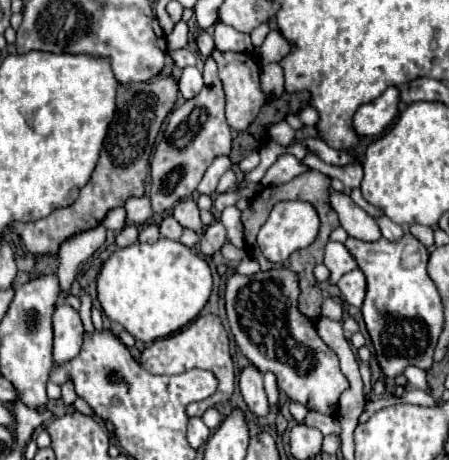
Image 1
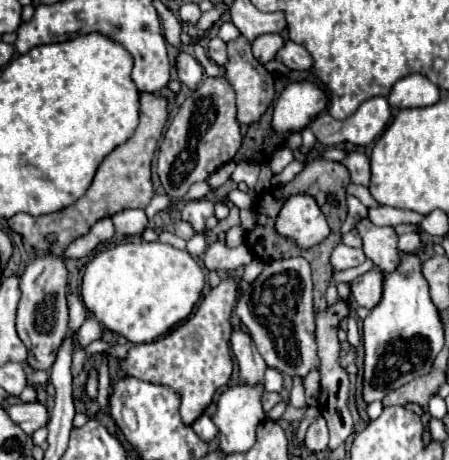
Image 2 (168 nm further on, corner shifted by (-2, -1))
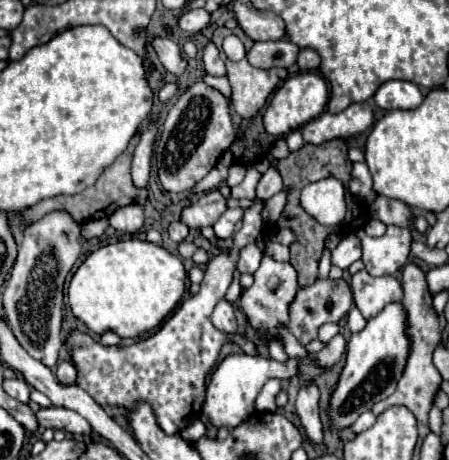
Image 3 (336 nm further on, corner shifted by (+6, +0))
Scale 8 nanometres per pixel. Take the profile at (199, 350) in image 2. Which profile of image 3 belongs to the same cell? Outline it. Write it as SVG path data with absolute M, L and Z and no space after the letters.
M256 199L254 207L244 213L244 225L238 233L234 233L230 251L222 251L208 261L200 291L186 297L154 335L144 337L130 347L106 347L88 333L82 333L78 329L68 331L64 343L70 351L70 361L78 371L76 385L88 391L98 405L118 405L124 409L134 409L138 401L148 403L154 411L158 427L166 435L180 433L184 427L192 425L192 421L196 421L202 411L206 397L206 375L218 361L220 347L224 343L240 339L238 333L218 331L210 321L210 315L216 299L222 299L232 283L240 249L252 243L262 231L262 209L262 201Z

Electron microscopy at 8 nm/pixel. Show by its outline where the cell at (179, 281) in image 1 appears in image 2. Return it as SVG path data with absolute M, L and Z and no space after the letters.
M126 242L100 252L84 272L82 300L94 318L132 344L152 342L184 322L206 286L198 262L186 252L162 242Z

